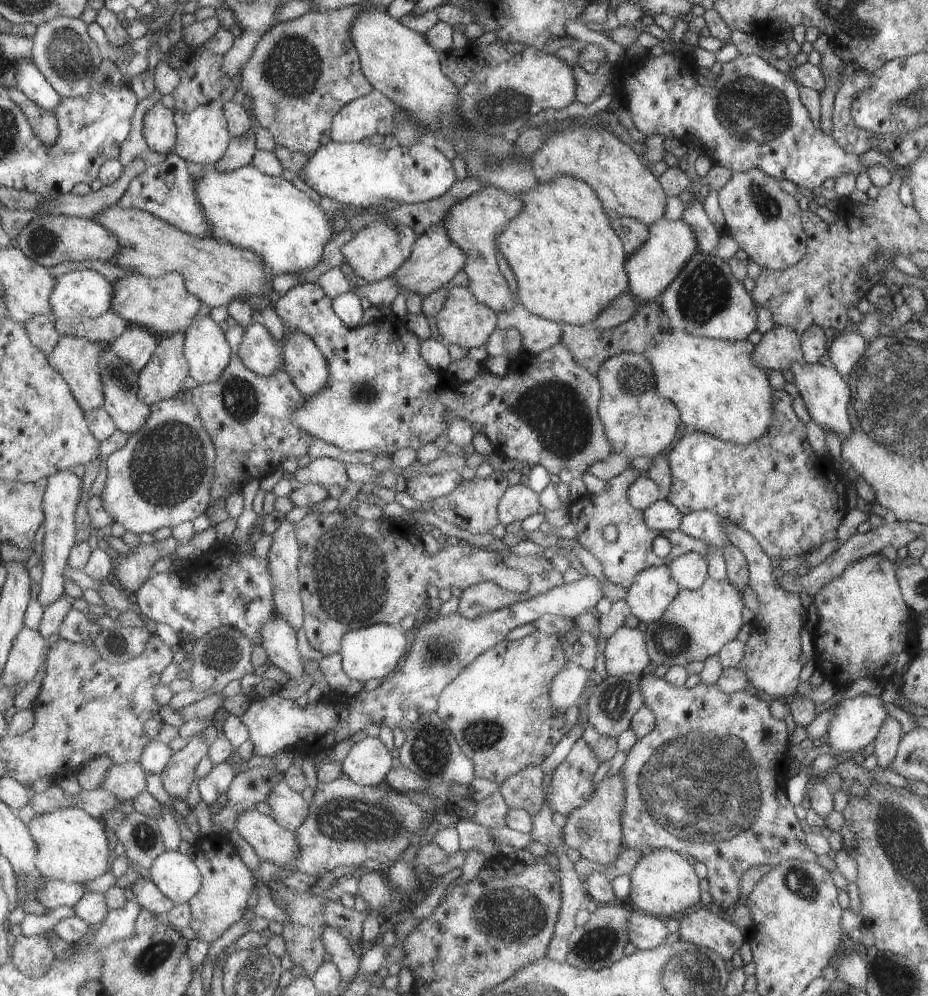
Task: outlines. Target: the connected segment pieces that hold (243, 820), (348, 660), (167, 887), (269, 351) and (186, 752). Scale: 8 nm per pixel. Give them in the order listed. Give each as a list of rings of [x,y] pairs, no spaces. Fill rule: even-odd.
[[[256,809],[243,811],[236,816],[234,828],[261,861],[288,867],[297,859],[297,834],[281,828],[269,815],[259,813]]]
[[[375,623],[351,629],[341,638],[341,666],[343,672],[352,681],[365,683],[369,678],[381,678],[385,672],[391,672],[397,666],[397,660],[401,658],[405,650],[405,636],[395,630],[395,626],[387,626],[387,623]]]
[[[167,849],[150,868],[151,879],[177,905],[189,903],[201,890],[204,876],[192,853]]]
[[[257,318],[243,328],[236,355],[251,372],[264,377],[274,374],[281,368],[281,354],[282,348],[275,344],[267,328]]]
[[[203,728],[190,738],[190,741],[181,750],[173,753],[172,759],[160,775],[163,787],[167,790],[170,799],[187,800],[191,786],[197,779],[195,770],[201,758],[207,756],[207,742],[200,736]]]

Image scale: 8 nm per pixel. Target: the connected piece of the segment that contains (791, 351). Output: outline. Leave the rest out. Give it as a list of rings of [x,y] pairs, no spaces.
[[[774,324],[761,335],[759,343],[751,352],[750,360],[765,371],[780,372],[789,370],[791,364],[805,363],[799,334],[788,326]]]

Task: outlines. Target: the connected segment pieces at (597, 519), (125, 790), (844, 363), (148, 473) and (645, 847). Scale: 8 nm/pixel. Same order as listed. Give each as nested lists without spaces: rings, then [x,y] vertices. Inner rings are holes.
[[[625,469],[604,482],[601,492],[596,495],[583,494],[566,506],[568,520],[574,526],[576,540],[600,562],[602,573],[609,582],[620,584],[624,589],[633,582],[634,576],[644,568],[657,565],[668,565],[674,558],[688,552],[696,552],[706,557],[709,545],[701,539],[687,536],[679,529],[655,532],[643,522],[642,512],[634,509],[627,498],[628,486],[640,475],[637,469]],[[612,524],[617,536],[613,542],[603,539],[603,527]],[[662,535],[671,544],[670,552],[664,558],[651,551],[651,542],[656,536]]]
[[[137,761],[115,765],[106,772],[102,786],[118,799],[130,802],[147,786],[147,772]]]
[[[857,331],[838,333],[826,350],[825,361],[844,378],[847,378],[852,372],[853,365],[863,354],[865,347],[864,338]]]
[[[165,399],[151,406],[150,419],[141,430],[130,435],[127,443],[106,460],[107,477],[102,501],[104,507],[125,530],[135,534],[153,533],[163,526],[172,530],[207,512],[209,486],[214,483],[214,445],[195,403],[183,399]]]
[[[649,673],[640,676],[640,691],[643,697],[643,705],[648,706],[654,712],[654,727],[644,736],[638,738],[629,749],[629,754],[620,767],[619,773],[624,780],[624,803],[620,812],[620,827],[622,830],[622,842],[626,848],[640,850],[642,854],[655,849],[669,849],[680,855],[693,857],[705,865],[707,892],[711,895],[710,907],[724,914],[739,904],[741,893],[738,892],[738,882],[745,869],[756,867],[774,867],[778,862],[787,859],[799,859],[800,861],[815,861],[816,855],[805,845],[805,833],[801,830],[799,819],[793,813],[793,805],[787,801],[785,783],[787,781],[788,738],[787,728],[783,720],[773,720],[769,716],[767,702],[755,698],[748,688],[727,694],[716,683],[706,685],[701,682],[692,688],[684,686],[676,687],[667,684],[661,677],[655,678]]]

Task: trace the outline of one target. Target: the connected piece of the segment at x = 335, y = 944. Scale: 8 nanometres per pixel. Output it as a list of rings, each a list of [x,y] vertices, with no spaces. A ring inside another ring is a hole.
[[[326,926],[322,932],[321,942],[325,953],[332,956],[331,962],[337,967],[341,980],[352,980],[359,970],[360,954],[356,954],[350,944],[331,927]]]

